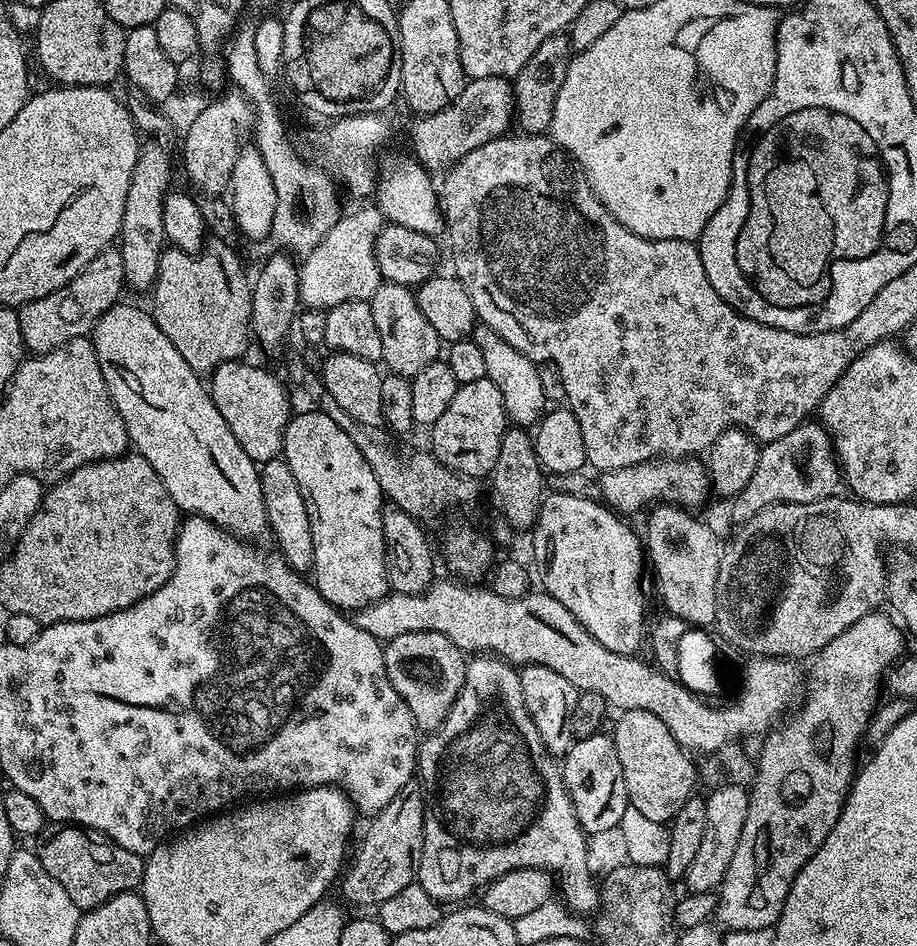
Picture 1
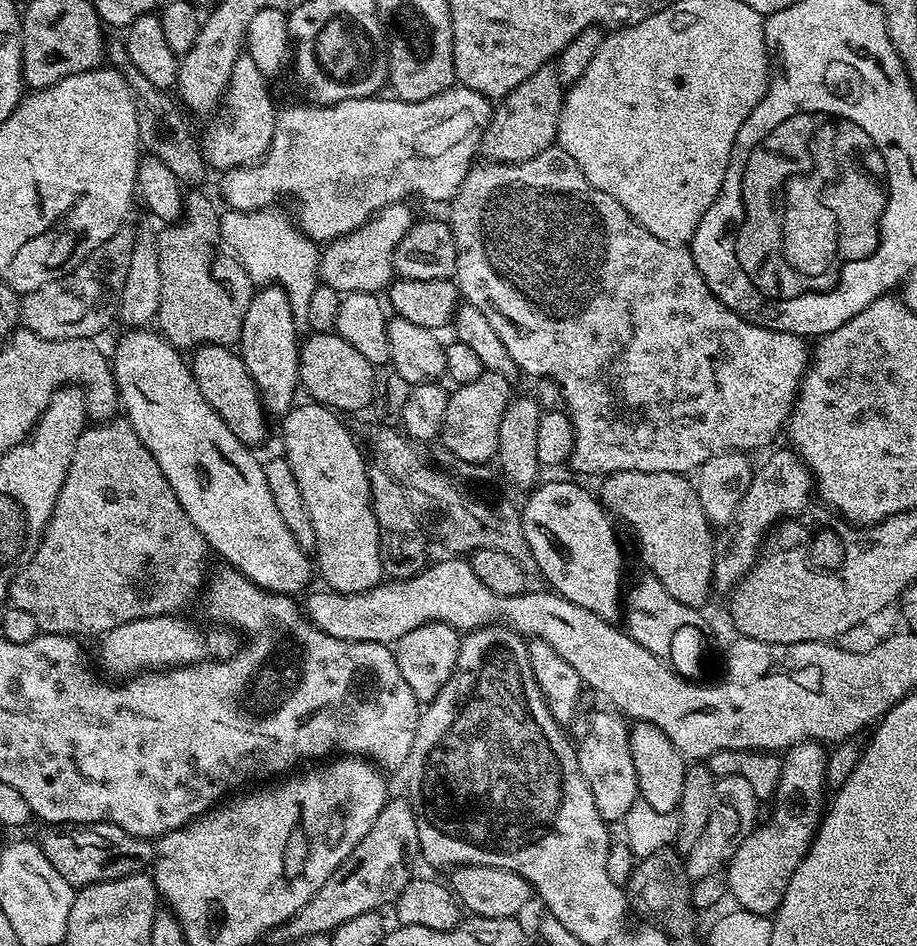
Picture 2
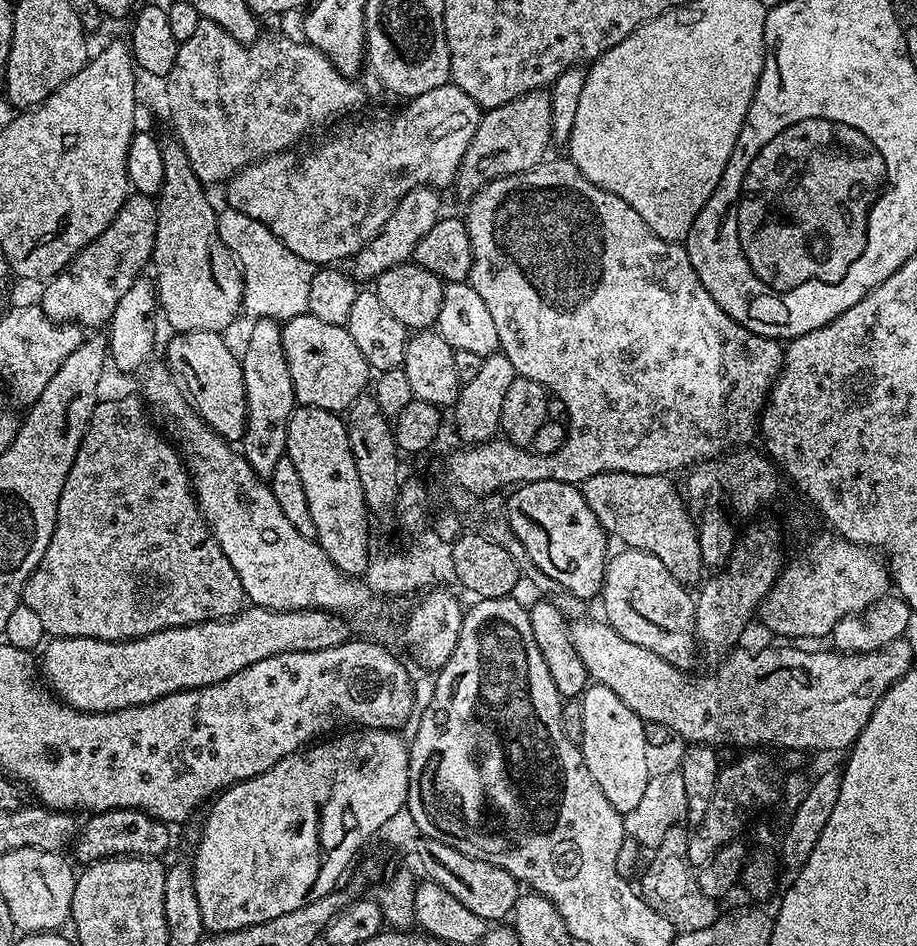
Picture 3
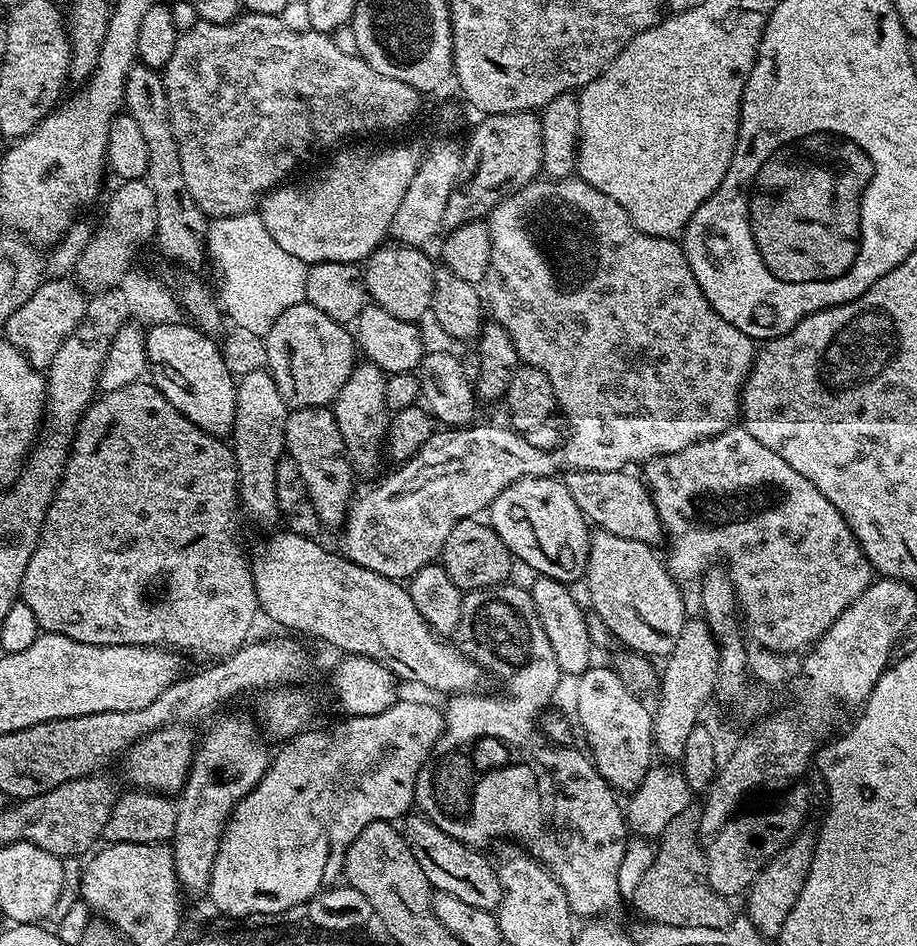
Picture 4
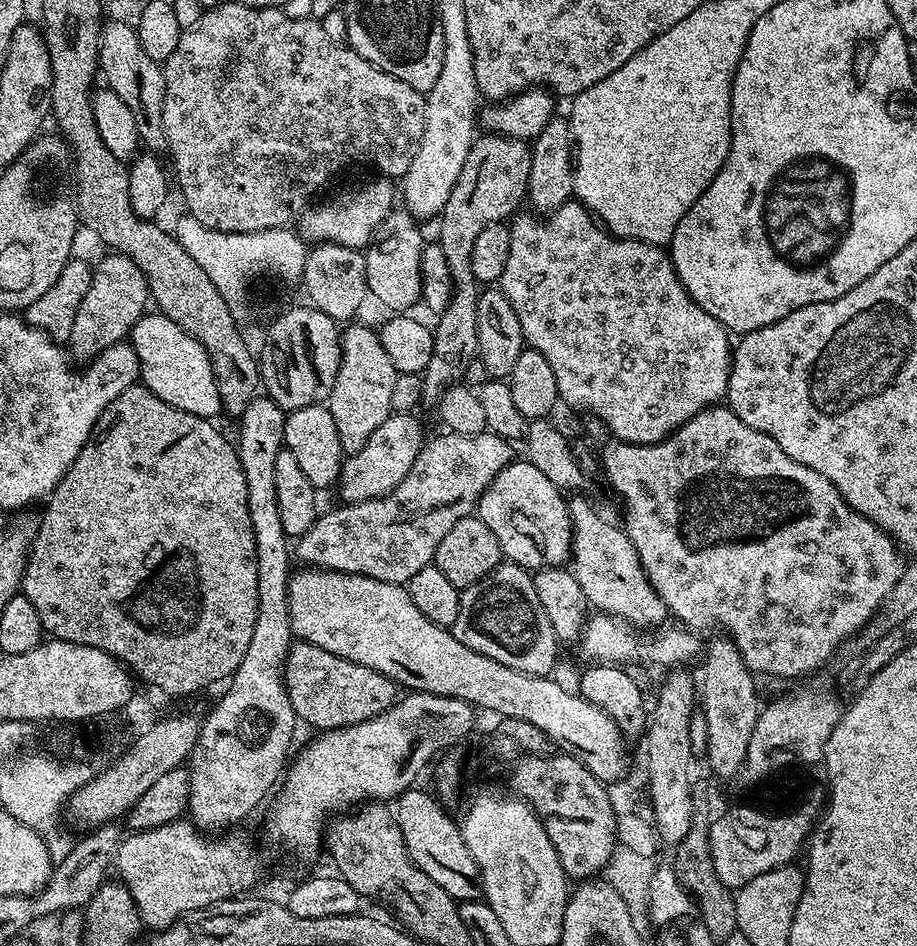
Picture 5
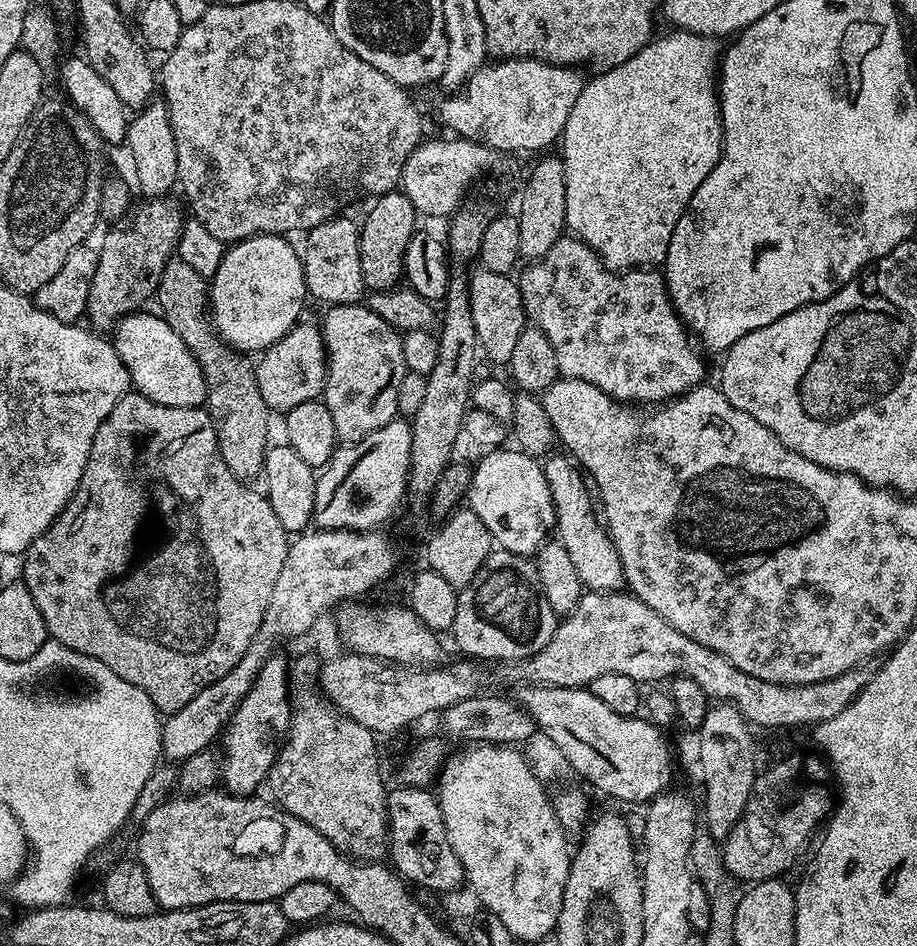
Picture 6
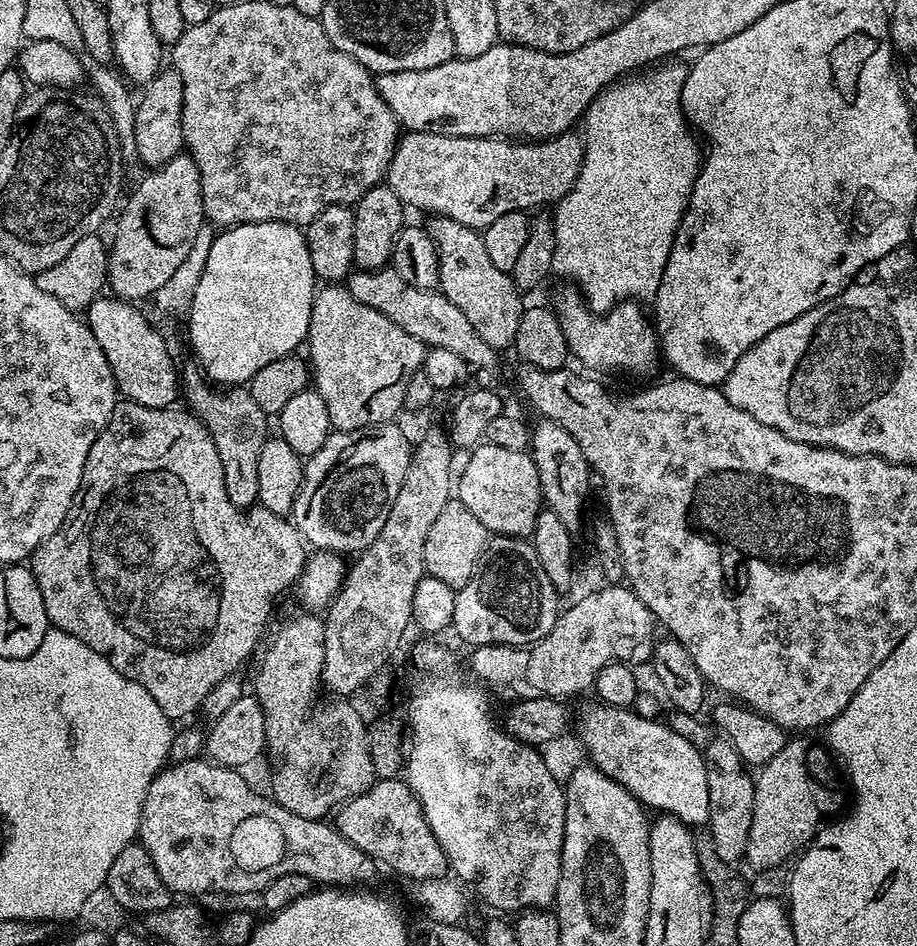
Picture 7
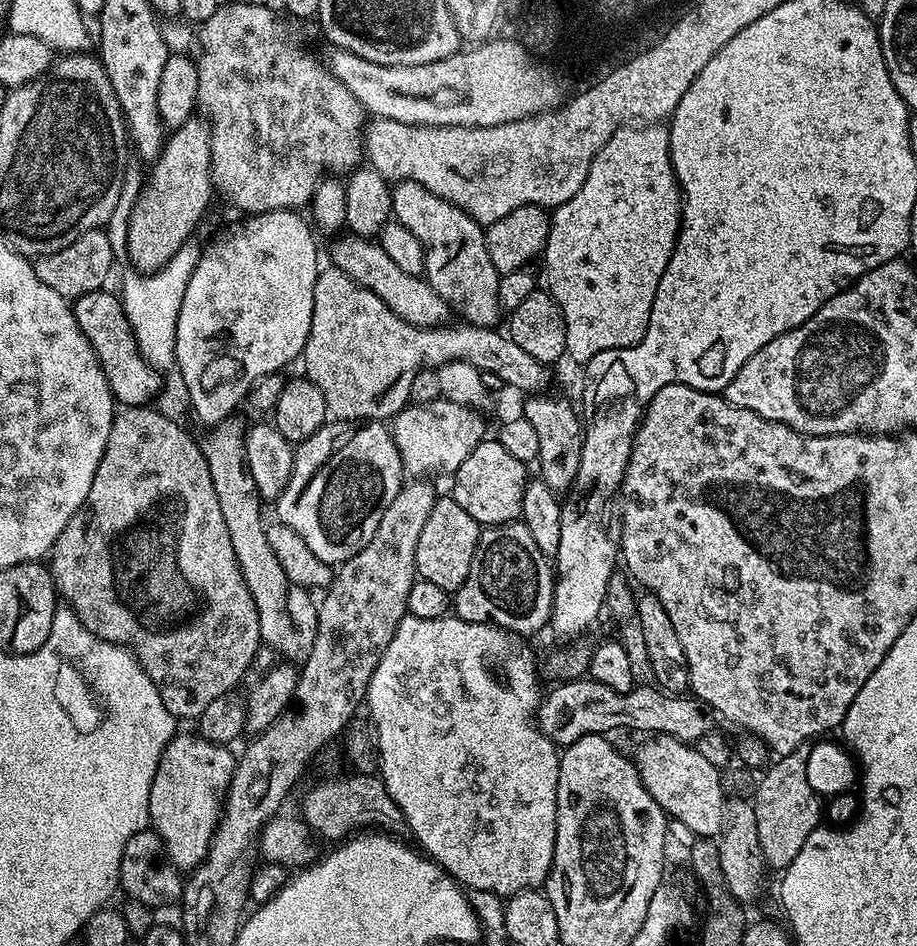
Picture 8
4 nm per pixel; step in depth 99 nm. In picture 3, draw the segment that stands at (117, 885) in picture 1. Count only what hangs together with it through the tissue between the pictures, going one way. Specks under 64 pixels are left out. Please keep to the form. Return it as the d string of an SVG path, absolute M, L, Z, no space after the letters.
M115 808L109 812L97 812L87 817L88 825L79 829L74 840L76 856L83 862L127 858L130 856L163 857L163 852L172 844L169 825L147 816L136 808Z

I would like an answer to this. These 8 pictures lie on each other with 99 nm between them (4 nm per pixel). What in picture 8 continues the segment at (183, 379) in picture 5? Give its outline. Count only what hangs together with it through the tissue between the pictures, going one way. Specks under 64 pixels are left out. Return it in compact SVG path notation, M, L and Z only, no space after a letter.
M109 290L82 294L72 304L72 313L102 370L112 391L113 401L120 406L148 406L155 401L162 387L162 376L145 360L138 350L130 322L124 313L124 302L119 295Z

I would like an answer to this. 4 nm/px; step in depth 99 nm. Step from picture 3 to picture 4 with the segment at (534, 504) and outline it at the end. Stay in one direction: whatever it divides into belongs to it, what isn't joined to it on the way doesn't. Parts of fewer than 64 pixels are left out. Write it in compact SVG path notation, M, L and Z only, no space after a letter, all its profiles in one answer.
M547 476L546 478L526 478L515 481L494 498L490 514L492 514L490 523L492 529L498 534L498 538L502 538L502 542L506 542L506 546L519 563L521 560L526 567L533 568L533 573L549 576L569 586L575 585L575 580L583 581L585 579L588 571L590 524L570 496L563 479Z

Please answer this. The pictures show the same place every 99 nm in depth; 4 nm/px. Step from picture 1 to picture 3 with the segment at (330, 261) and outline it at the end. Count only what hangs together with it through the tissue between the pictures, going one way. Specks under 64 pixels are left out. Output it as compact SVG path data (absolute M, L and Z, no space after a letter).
M431 186L410 190L410 194L406 194L402 202L398 202L394 214L390 214L386 226L382 226L380 233L361 252L356 253L351 261L351 264L353 263L352 268L350 267L351 275L357 281L372 282L386 270L409 263L418 242L422 242L422 238L430 234L430 226L434 226L436 221L441 219L440 196L441 193Z

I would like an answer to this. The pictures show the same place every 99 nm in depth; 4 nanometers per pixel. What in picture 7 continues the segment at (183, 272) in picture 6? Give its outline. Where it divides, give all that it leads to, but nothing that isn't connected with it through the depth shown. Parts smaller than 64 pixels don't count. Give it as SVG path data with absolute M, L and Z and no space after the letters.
M189 362L179 369L182 381L183 399L188 399L187 407L210 430L214 446L218 446L218 458L222 458L222 474L226 482L226 494L237 508L244 510L258 501L258 454L269 439L269 413L254 402L251 391L244 386L213 386L204 375L199 364Z

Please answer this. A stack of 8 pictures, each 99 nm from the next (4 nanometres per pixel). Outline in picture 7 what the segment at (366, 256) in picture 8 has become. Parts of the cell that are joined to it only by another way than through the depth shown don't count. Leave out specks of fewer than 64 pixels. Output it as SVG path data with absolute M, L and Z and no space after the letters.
M391 266L383 268L362 268L357 267L348 273L346 287L358 302L366 302L370 310L378 310L378 314L386 314L394 326L406 330L413 338L418 338L428 348L441 348L442 350L454 350L469 367L482 369L498 374L500 369L499 351L482 341L474 326L467 321L462 310L450 302L439 290L431 288L419 288L410 286L402 274L398 274Z

